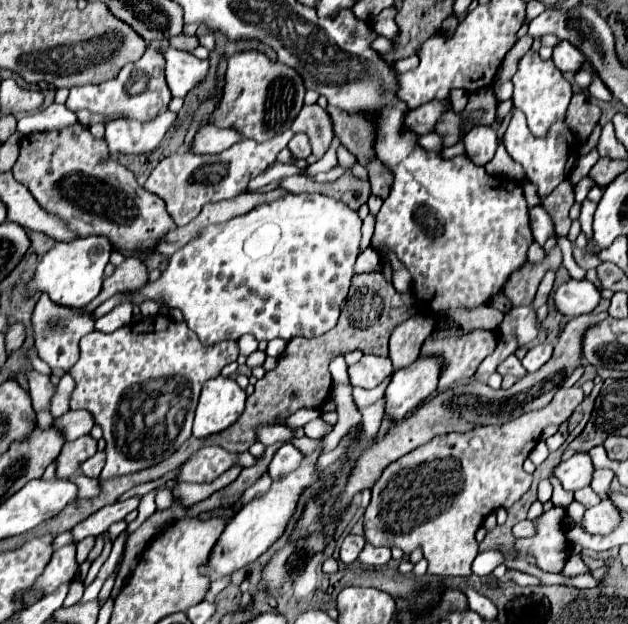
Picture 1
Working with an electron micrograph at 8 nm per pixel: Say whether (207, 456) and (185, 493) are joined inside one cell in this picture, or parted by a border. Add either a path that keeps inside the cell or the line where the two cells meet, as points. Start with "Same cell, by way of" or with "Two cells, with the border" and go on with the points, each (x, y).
Two cells, with the border (179, 484), (211, 483), (235, 465), (242, 467), (242, 469)

